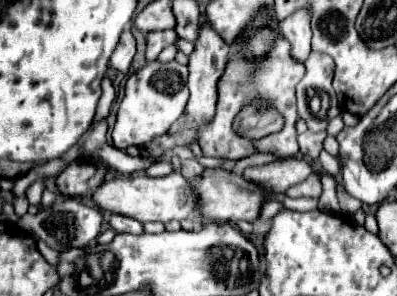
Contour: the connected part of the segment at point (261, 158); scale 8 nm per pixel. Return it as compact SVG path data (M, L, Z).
M259 153L238 161L233 169L233 172L242 175L244 169L252 165L263 165L279 159L273 154Z

